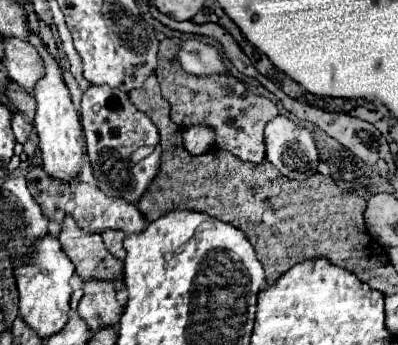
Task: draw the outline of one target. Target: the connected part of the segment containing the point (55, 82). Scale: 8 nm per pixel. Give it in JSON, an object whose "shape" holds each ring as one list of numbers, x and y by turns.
{"shape":[[32,36,34,42,38,42,38,50,40,56,44,60,44,68,46,68,46,76,36,84,34,88,34,98,38,102,38,110,36,110,36,120,34,120,34,128,38,132,40,138,40,150,42,150,42,160,44,160,44,170,48,172,50,178,60,180,60,182,72,182,74,178,78,178,78,174,82,172,84,166,84,138,82,138,82,124,78,118,78,112,72,104,70,92,62,80,62,70,58,66,58,62,54,60,54,56,50,54,50,50,40,42,38,36]]}

